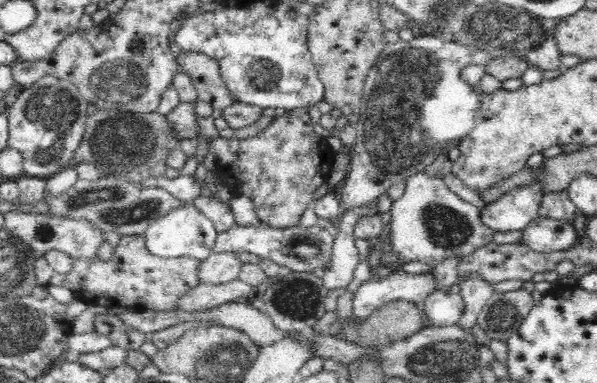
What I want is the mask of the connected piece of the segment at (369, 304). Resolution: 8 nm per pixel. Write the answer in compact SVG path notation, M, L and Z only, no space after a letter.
M392 270L382 278L364 281L353 294L353 315L357 319L371 316L387 301L406 300L424 305L427 297L440 289L433 270L412 274L404 270Z

